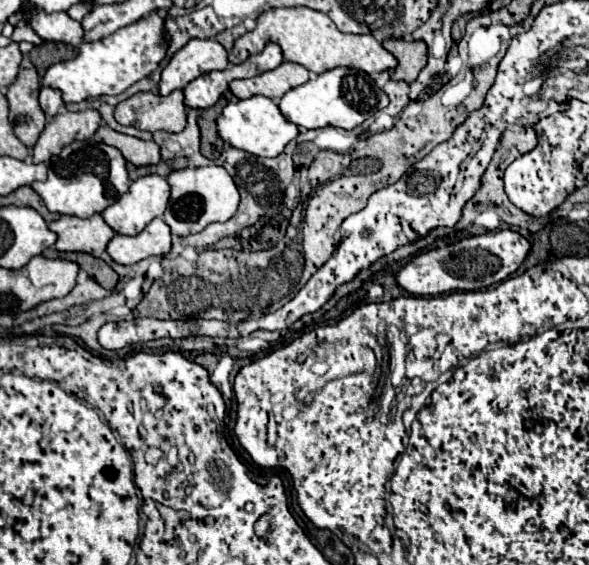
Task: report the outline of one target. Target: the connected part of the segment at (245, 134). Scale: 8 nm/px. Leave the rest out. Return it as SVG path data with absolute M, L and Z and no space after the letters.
M252 95L250 99L228 103L224 107L224 111L218 117L218 133L226 143L230 143L236 149L248 151L258 157L276 157L292 139L296 139L298 127L280 113L276 101L264 95Z

